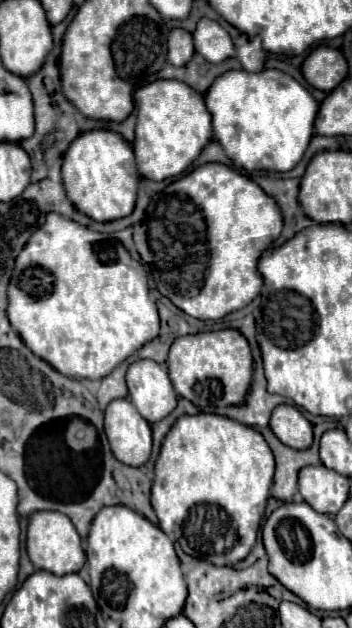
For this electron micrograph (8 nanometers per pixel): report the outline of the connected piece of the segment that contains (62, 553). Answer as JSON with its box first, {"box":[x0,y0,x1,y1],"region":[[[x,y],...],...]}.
{"box":[26,512,86,576],"region":[[[34,512],[28,520],[28,534],[26,534],[26,552],[34,568],[48,570],[56,576],[78,572],[86,560],[82,540],[68,516],[62,516],[60,512]]]}

